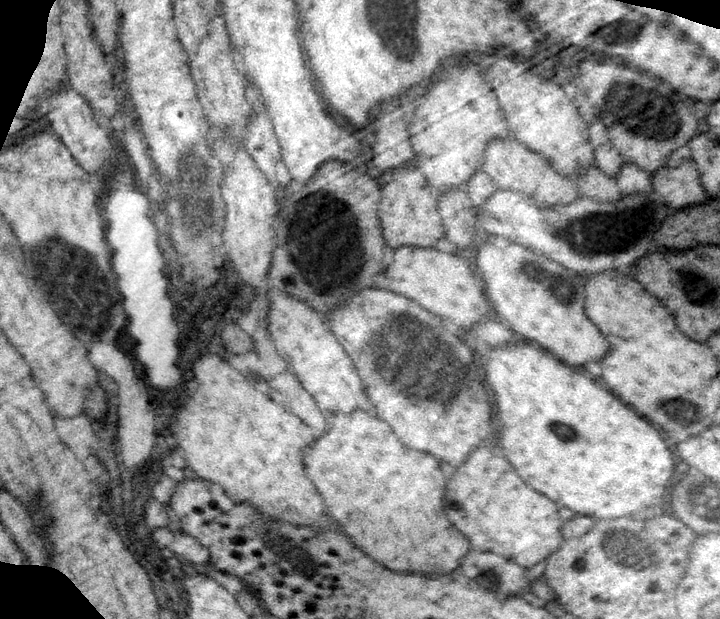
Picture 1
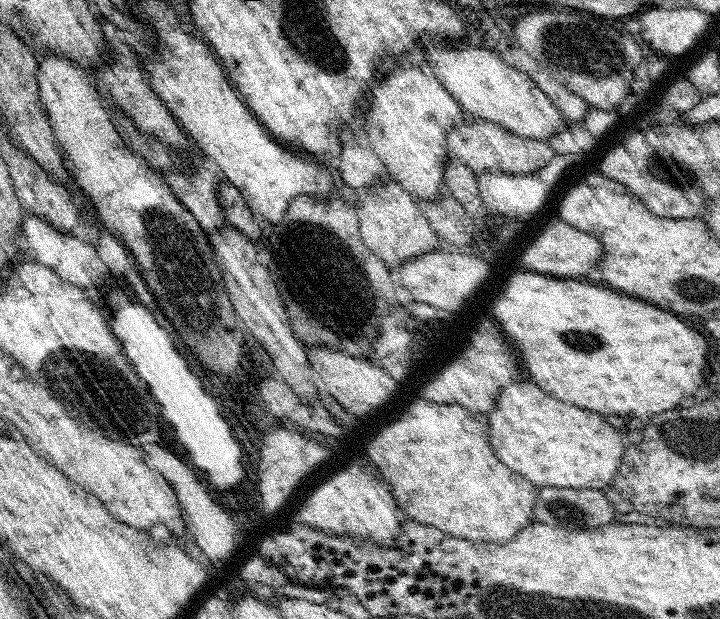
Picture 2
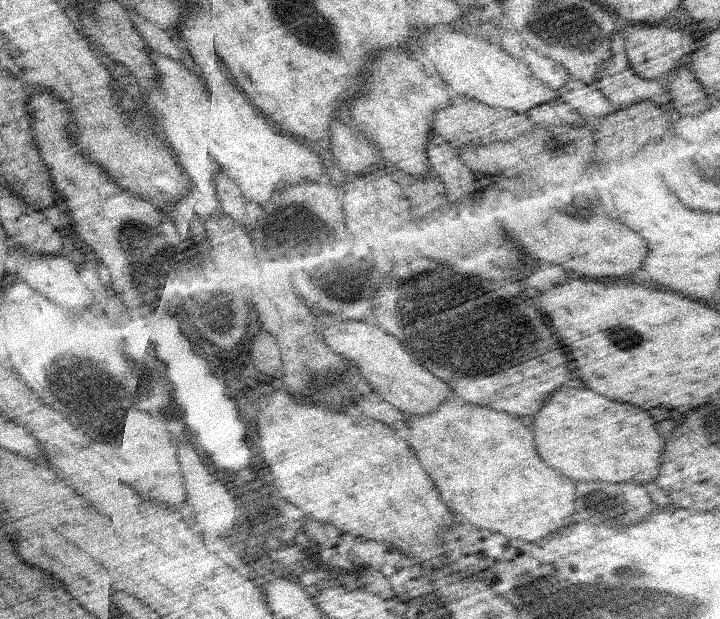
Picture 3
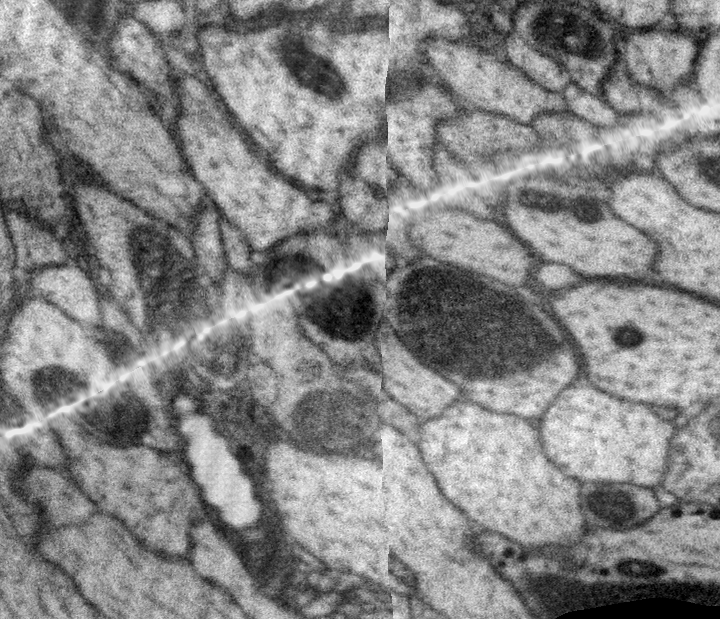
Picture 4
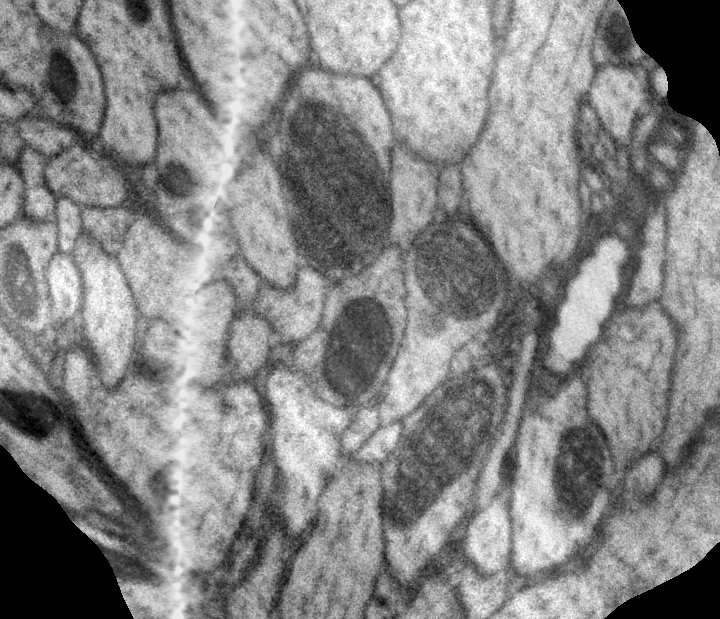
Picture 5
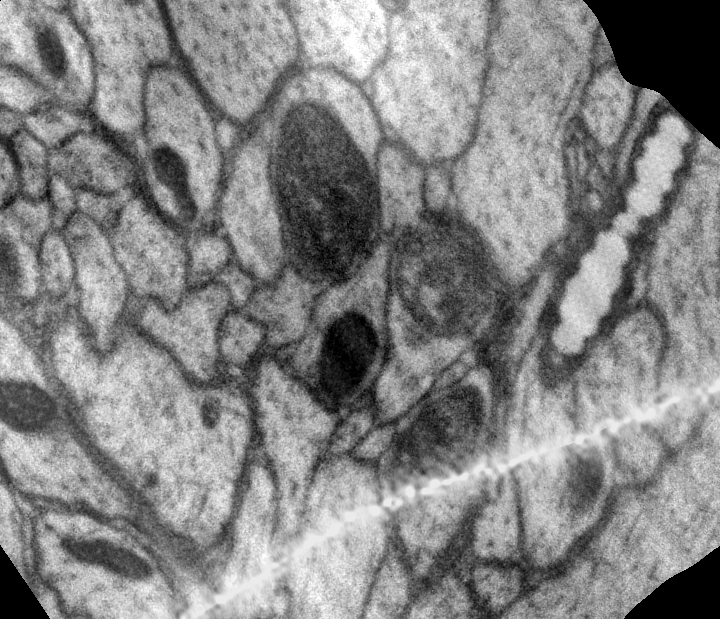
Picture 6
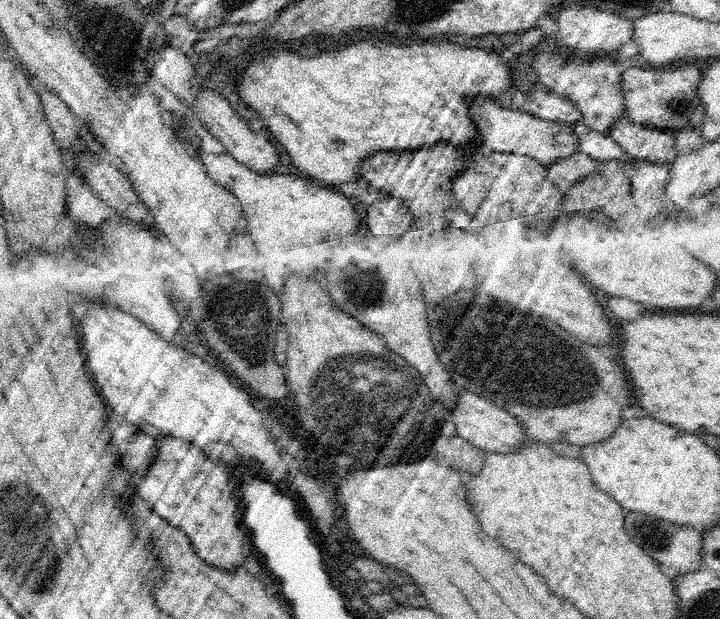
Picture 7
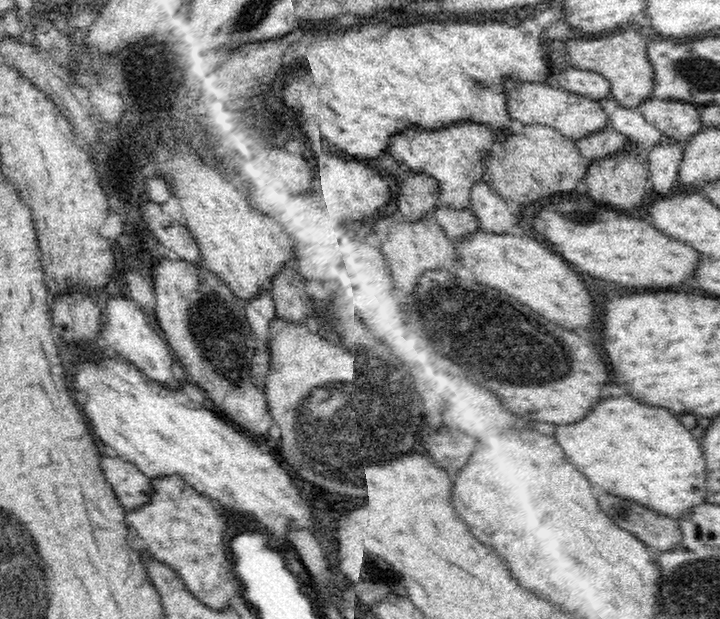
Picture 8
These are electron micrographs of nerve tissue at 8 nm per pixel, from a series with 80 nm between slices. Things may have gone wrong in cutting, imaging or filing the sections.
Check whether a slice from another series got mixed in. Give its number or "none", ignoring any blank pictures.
none

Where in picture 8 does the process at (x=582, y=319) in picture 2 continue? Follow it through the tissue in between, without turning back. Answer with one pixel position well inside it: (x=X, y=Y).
(x=688, y=352)

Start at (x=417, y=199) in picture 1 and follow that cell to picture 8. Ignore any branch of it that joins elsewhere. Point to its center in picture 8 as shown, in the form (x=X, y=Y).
(x=411, y=248)

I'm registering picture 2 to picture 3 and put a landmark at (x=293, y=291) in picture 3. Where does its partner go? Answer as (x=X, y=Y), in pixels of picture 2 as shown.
(x=298, y=331)

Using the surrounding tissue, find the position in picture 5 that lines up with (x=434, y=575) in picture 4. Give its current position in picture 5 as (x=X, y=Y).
(x=561, y=82)

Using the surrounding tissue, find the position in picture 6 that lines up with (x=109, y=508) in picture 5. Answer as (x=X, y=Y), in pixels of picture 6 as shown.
(x=96, y=498)

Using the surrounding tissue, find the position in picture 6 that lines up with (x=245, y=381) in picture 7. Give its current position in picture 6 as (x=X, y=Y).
(x=492, y=389)

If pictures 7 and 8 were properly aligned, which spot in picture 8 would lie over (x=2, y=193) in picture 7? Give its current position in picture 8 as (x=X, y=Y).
(x=35, y=218)

